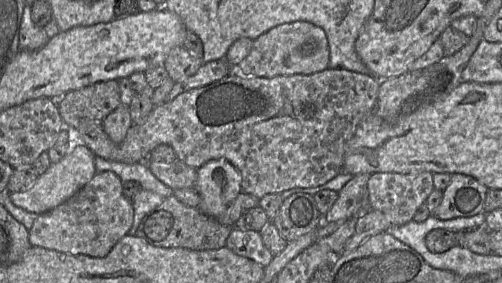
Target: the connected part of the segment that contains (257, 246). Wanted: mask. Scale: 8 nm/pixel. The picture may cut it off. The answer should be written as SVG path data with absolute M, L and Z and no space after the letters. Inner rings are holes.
M233 227L226 246L235 254L249 258L263 267L269 265L274 255L264 245L261 233L254 230L242 230Z

